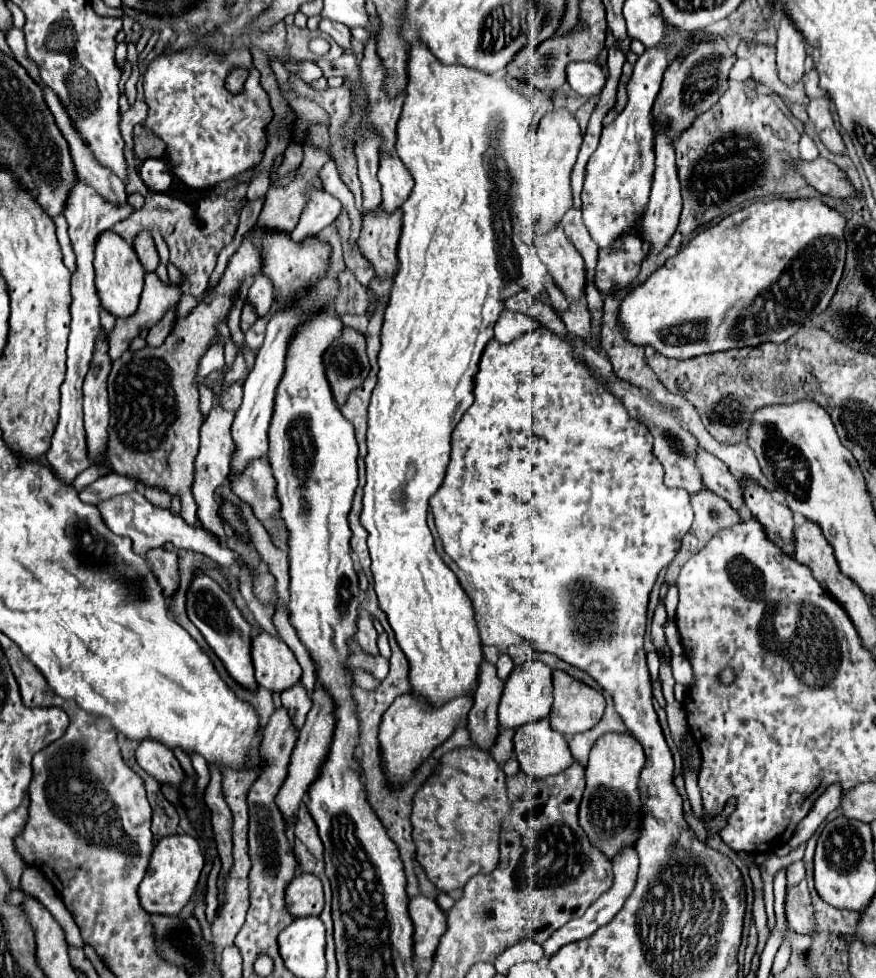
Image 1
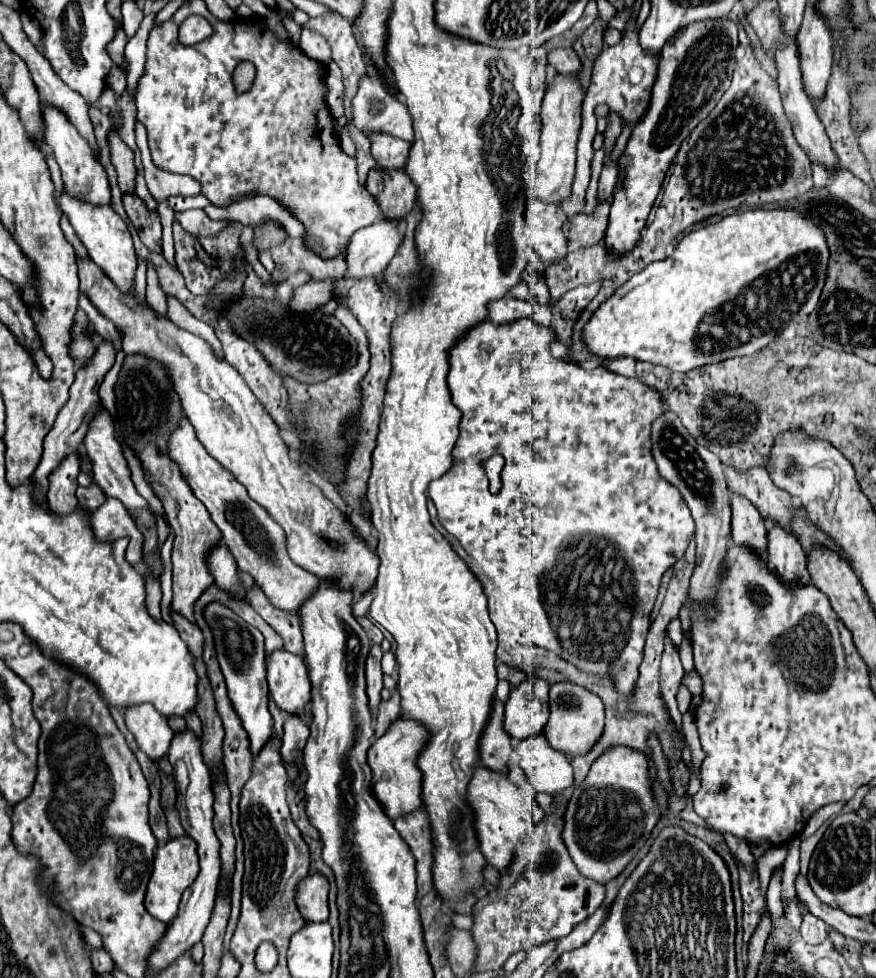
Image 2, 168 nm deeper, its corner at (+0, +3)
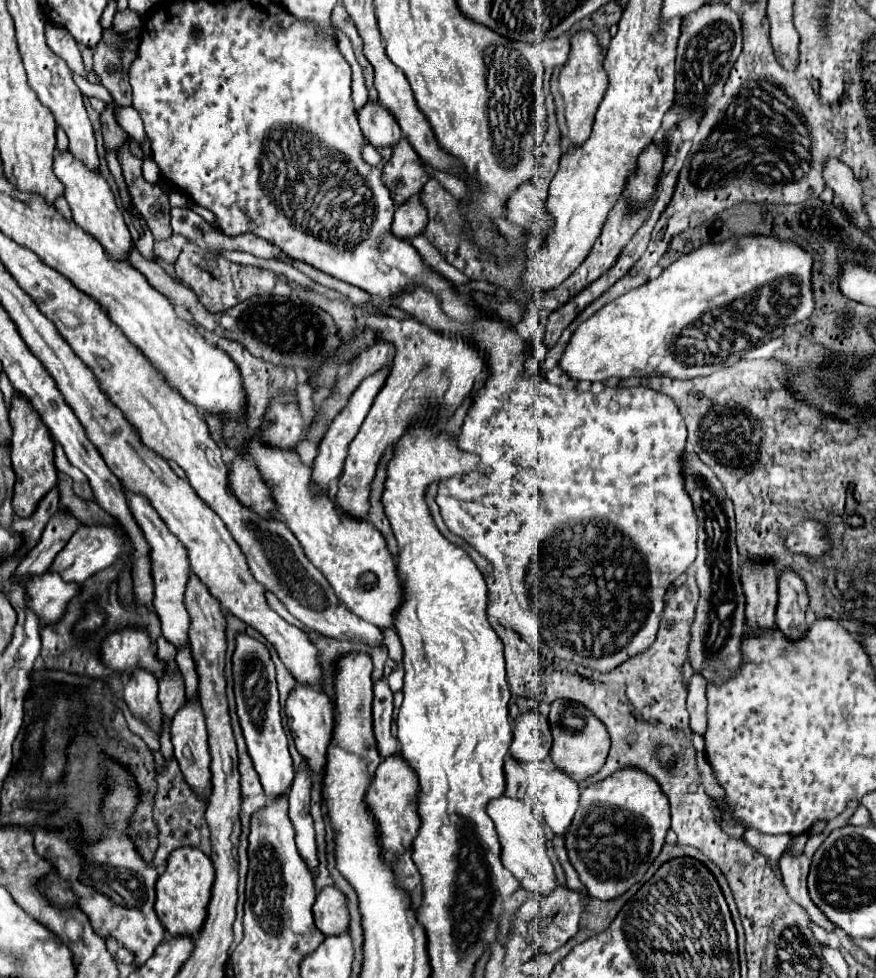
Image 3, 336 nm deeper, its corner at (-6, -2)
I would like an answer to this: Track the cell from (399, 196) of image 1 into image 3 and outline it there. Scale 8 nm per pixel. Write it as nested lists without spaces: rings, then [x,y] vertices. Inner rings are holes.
[[[367,101],[359,111],[359,127],[365,135],[365,139],[375,147],[395,147],[401,139],[401,127],[397,119],[383,109],[381,103]]]

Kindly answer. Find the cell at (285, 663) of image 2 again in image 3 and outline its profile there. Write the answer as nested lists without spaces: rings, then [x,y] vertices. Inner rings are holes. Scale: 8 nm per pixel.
[[[297,685],[295,691],[291,691],[287,699],[287,717],[289,717],[289,729],[293,733],[293,741],[297,751],[307,759],[311,771],[319,777],[323,777],[325,771],[325,759],[327,759],[327,747],[333,737],[335,717],[333,717],[333,705],[325,693],[313,691],[307,685]]]

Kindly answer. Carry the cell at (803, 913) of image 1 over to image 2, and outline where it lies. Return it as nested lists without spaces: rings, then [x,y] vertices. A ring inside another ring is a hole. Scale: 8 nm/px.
[[[797,900],[797,906],[803,914],[803,924],[801,924],[801,936],[807,944],[821,944],[829,932],[829,926],[825,926],[825,922],[821,922],[819,918],[813,918],[813,914],[809,914],[805,910],[805,906],[801,906],[801,900]]]

